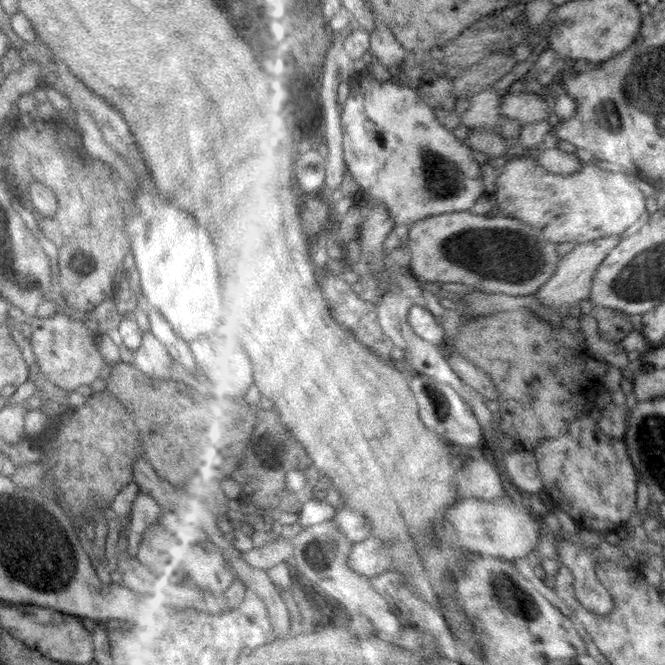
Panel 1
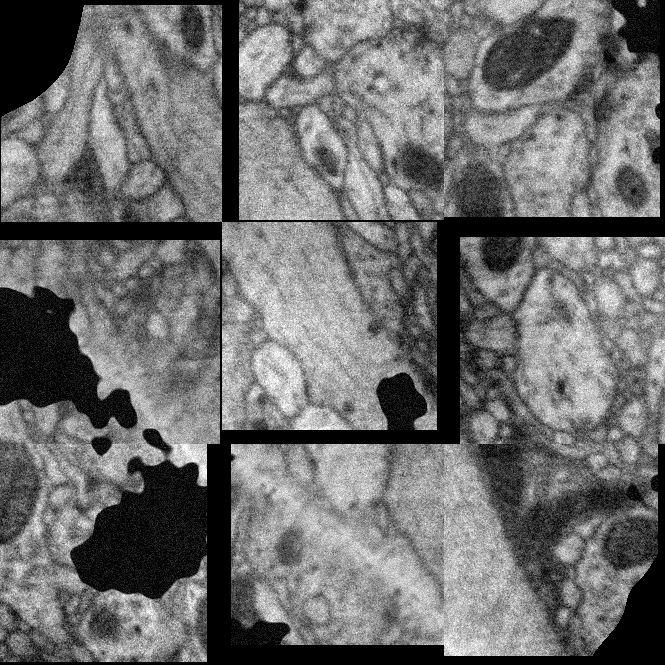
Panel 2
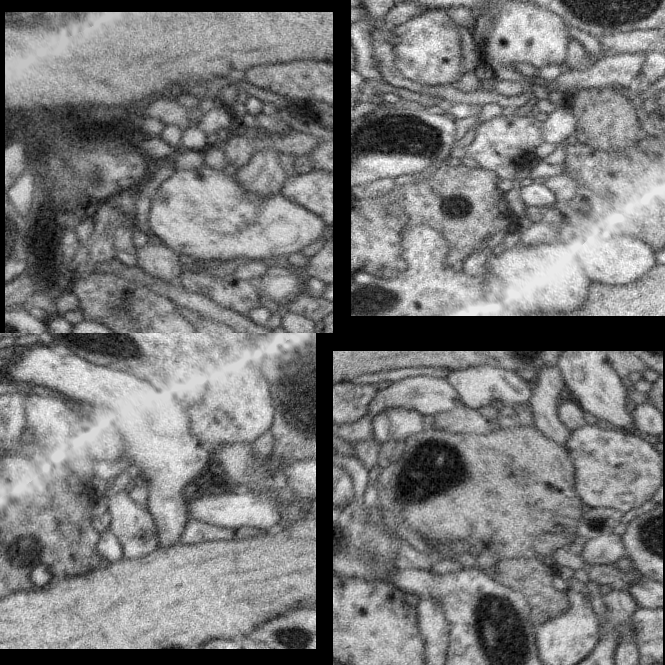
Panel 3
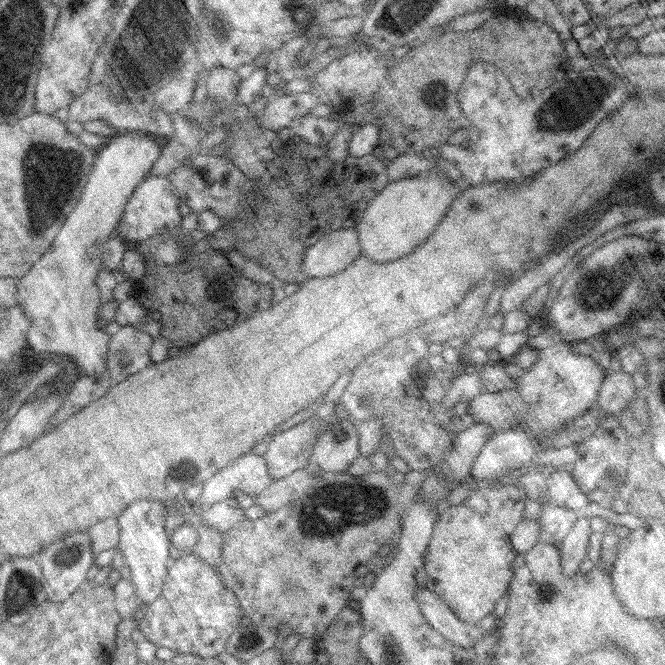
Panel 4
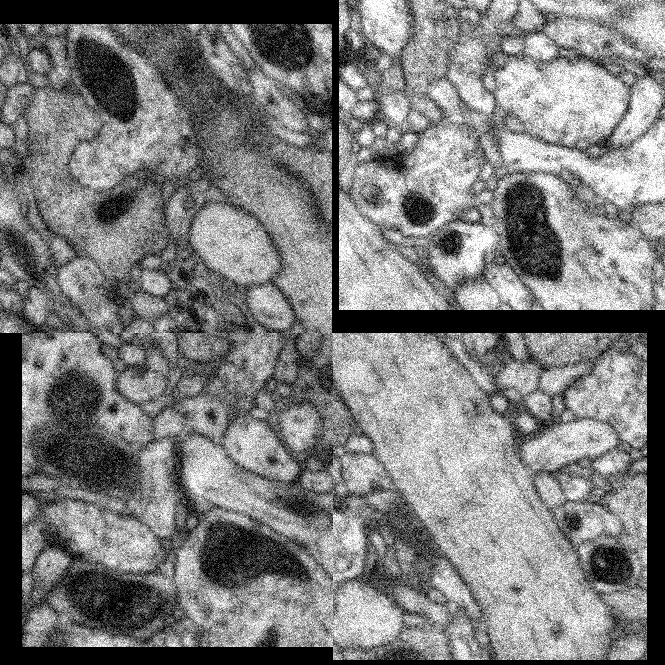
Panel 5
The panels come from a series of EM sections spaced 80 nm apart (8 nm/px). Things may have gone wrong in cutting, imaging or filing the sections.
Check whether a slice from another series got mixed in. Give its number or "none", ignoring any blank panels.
none

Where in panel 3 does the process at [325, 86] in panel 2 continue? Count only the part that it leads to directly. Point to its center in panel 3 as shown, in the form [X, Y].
[545, 391]

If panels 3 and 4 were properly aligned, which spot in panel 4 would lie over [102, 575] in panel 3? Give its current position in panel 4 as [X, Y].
[181, 360]

